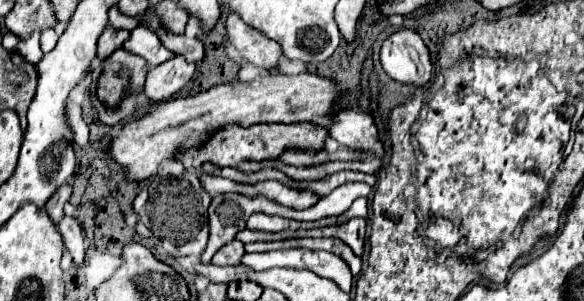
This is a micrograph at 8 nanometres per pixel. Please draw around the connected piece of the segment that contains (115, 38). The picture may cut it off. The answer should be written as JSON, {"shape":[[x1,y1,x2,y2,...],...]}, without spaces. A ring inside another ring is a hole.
{"shape":[[111,26,105,28,103,36,99,36,99,44,97,44,97,58,105,60,107,56,111,56,117,48,121,48,121,44,129,38,127,30,115,30]]}

